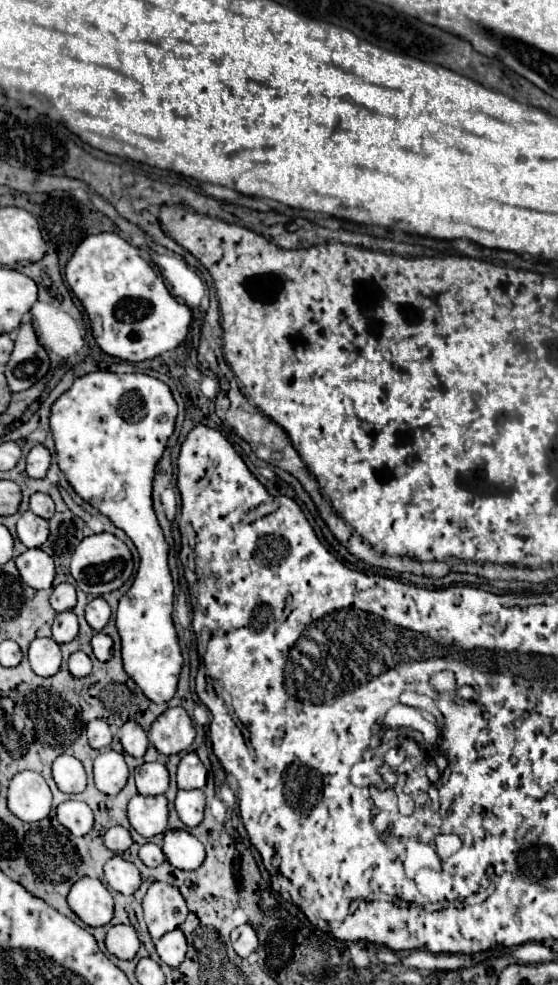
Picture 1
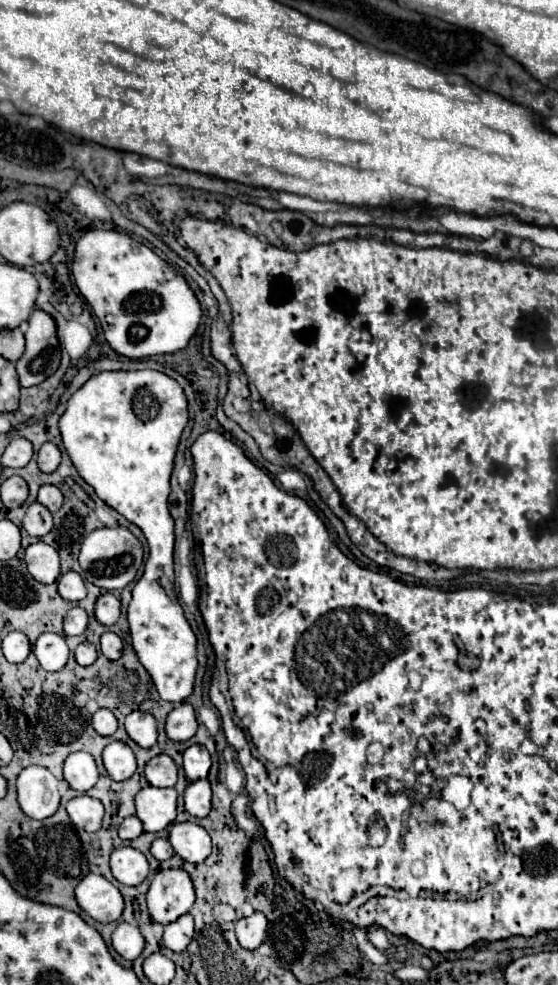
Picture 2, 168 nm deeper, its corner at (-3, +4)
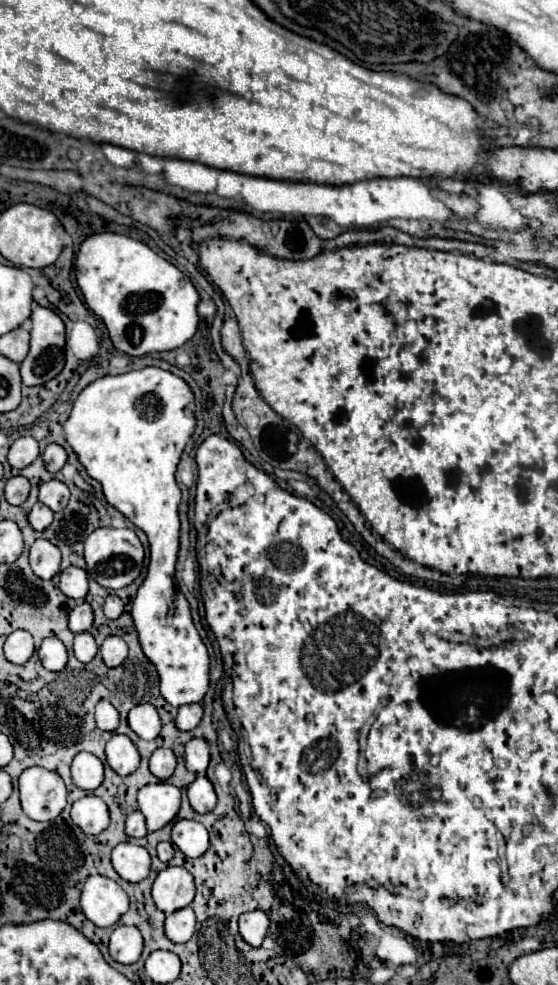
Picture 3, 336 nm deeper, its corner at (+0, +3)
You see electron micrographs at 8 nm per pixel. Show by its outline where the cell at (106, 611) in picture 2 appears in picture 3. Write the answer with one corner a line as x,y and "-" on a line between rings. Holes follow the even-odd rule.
110,594
108,598
106,598
106,604
104,604
104,614
106,614
106,618
120,618
122,616
122,612
124,612
124,602
116,596
116,594

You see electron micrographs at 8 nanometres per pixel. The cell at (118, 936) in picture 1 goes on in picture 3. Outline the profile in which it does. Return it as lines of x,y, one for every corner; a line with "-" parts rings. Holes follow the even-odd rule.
118,926
110,936
110,956
120,964
134,964
142,954
142,934
136,926

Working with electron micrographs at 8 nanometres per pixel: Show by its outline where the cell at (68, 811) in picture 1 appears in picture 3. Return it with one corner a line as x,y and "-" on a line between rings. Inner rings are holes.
90,794
72,804
72,820
86,832
86,834
100,834
110,824
110,812
102,798

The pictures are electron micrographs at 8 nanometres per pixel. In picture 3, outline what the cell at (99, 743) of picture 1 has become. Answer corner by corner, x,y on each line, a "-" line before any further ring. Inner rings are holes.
106,698
96,704
96,724
100,730
108,730
108,732
118,728
118,710

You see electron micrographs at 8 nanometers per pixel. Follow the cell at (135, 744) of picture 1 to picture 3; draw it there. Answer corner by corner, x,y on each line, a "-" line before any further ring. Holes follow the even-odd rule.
152,704
134,706
128,714
128,724
142,740
154,740
162,728
158,710

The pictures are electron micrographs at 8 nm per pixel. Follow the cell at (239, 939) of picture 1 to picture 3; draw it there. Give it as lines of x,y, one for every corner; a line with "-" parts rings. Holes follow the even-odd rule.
262,910
244,912
240,916
240,934
250,946
262,944
262,940
266,938
268,926
270,926
270,920
268,920
266,912
262,912

